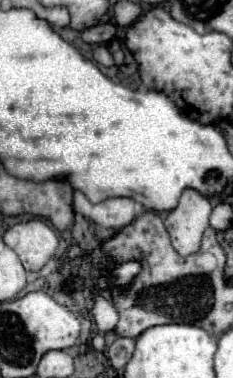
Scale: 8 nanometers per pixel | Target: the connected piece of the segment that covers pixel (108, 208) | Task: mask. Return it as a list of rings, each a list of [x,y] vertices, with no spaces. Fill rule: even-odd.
[[[74,192],[74,212],[90,218],[102,228],[124,228],[136,218],[136,204],[132,198],[106,198],[92,204],[82,192]]]

